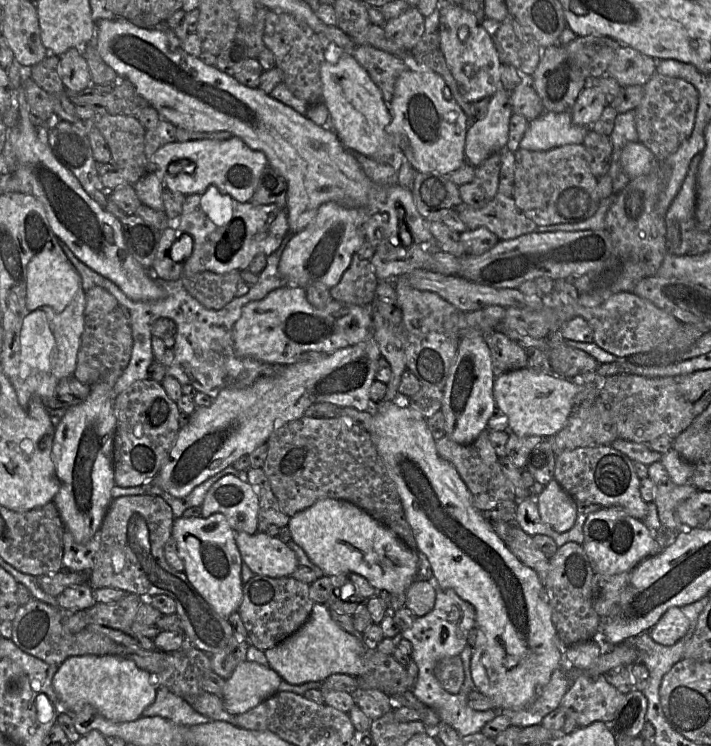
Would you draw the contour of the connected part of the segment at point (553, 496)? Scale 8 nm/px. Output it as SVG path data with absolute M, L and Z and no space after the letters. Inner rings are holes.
M555 480L549 482L537 499L541 520L554 531L570 530L577 517L577 502Z

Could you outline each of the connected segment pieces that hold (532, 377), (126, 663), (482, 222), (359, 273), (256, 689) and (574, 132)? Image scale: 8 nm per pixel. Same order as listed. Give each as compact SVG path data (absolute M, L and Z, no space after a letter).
M528 368L505 373L495 378L493 396L497 410L508 417L509 430L518 437L540 436L551 438L567 424L574 407L574 398L583 383L594 384L600 391L606 377L596 372L583 373L573 379L546 375Z
M71 656L58 665L52 679L52 686L64 710L68 713L89 705L110 721L127 722L142 717L143 711L155 700L157 687L162 686L157 683L155 676L156 674L138 668L133 661L121 656Z
M497 193L484 207L476 208L462 203L456 212L468 230L483 227L500 240L512 240L536 232L538 227L522 213L512 197L506 197L502 193Z
M354 254L349 267L329 293L333 300L343 304L370 306L378 282L370 260Z
M242 662L225 680L222 692L224 707L232 715L245 713L277 693L282 680L270 667Z
M545 111L540 117L529 121L520 149L547 151L564 145L582 144L589 129L574 124L570 112Z

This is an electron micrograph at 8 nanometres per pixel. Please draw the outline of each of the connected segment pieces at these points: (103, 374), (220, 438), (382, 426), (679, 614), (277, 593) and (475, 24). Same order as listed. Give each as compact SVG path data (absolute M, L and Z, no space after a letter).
M95 286L85 292L84 331L73 378L94 385L105 382L114 386L129 364L132 349L132 330L129 313L107 290Z
M366 340L353 346L328 353L307 353L297 362L287 365L275 376L261 377L246 387L228 387L219 392L210 406L197 407L189 415L188 423L181 427L169 452L166 463L153 479L169 495L184 497L195 487L218 474L242 456L248 456L265 444L280 427L302 418L306 410L317 403L329 403L337 407L351 407L359 411L371 408L369 392L375 379L380 355L376 342Z
M380 401L375 405L375 412L372 416L368 433L371 436L377 454L388 476L395 484L407 521L413 530L418 548L417 554L422 553L427 557L436 583L438 583L440 587L452 589L461 599L469 602L475 609L475 628L478 630L478 639L476 647L473 648L470 665L475 690L488 697L494 703L496 707L494 710L513 711L527 707L541 694L543 688L549 682L552 673L564 663L563 653L565 647L560 642L556 628L552 622L552 610L543 582L533 569L524 565L510 551L506 543L494 531L483 513L473 505L472 496L466 484L461 479L455 467L438 454L435 446L436 441L427 427L426 418L418 411L410 407L400 408L392 401Z
M679 607L669 608L649 630L652 640L663 646L672 646L682 639L689 628L689 620Z
M254 574L243 583L243 596L237 613L247 631L249 646L265 651L300 629L315 604L309 596L309 586L292 576L272 578L259 574Z
M440 4L438 33L446 63L464 100L476 102L491 97L503 88L500 71L502 63L495 45L472 13L456 4Z

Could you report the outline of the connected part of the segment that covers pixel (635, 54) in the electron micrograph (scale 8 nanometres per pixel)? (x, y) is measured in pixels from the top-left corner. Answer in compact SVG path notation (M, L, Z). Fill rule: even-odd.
M621 45L607 73L622 86L644 86L657 72L657 60L634 48Z

